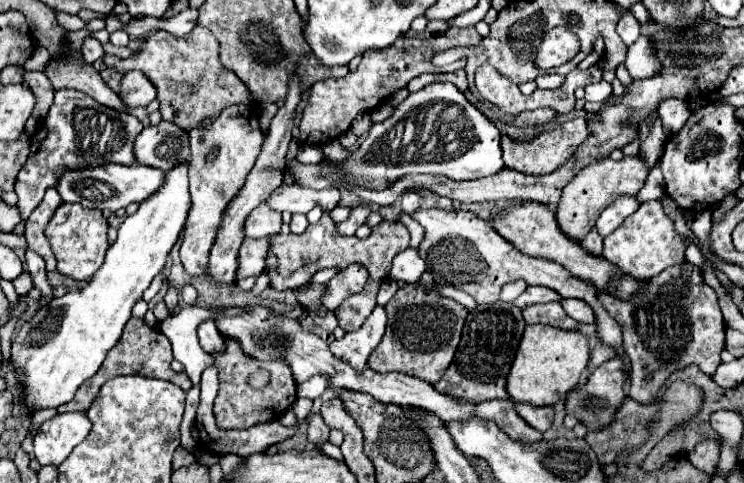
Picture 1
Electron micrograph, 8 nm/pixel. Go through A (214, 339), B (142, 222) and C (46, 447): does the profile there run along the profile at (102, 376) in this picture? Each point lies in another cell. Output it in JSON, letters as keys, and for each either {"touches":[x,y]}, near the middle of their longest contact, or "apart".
{"A":"apart","B":{"touches":[110,350]},"C":{"touches":[71,411]}}

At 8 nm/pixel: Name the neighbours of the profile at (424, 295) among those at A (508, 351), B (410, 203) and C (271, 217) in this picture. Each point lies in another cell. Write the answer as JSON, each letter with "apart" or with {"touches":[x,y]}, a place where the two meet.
{"A":{"touches":[456,349]},"B":"apart","C":"apart"}

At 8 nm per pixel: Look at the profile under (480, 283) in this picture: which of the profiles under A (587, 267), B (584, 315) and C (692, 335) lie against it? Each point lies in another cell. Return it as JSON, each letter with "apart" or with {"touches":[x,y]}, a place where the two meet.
{"A":{"touches":[543,258]},"B":{"touches":[586,303]},"C":{"touches":[611,318]}}

